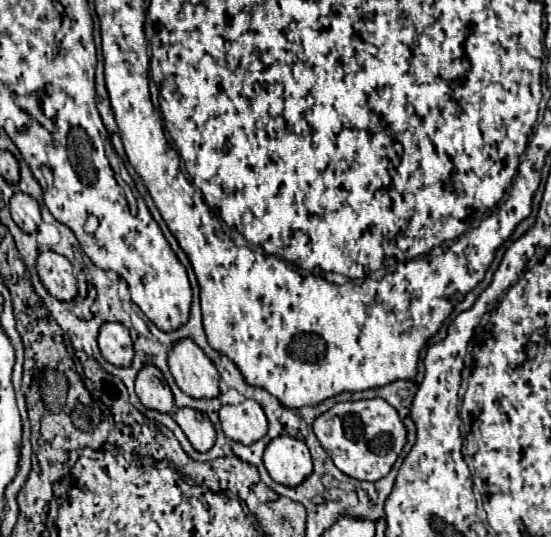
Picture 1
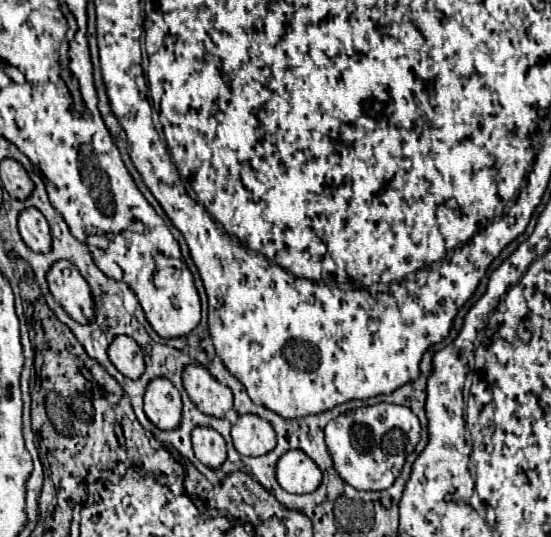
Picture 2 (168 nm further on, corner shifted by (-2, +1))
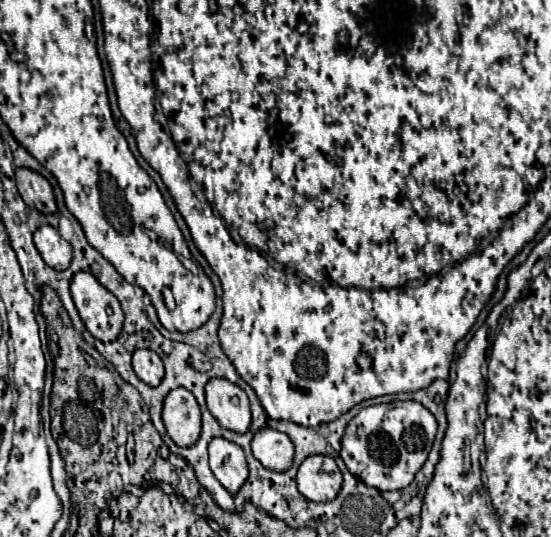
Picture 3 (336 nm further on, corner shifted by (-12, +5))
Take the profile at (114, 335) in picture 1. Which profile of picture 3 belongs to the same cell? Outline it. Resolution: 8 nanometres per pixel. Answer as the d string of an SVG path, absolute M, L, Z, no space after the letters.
M136 350L132 356L132 366L136 376L148 386L158 386L164 378L164 364L152 350Z

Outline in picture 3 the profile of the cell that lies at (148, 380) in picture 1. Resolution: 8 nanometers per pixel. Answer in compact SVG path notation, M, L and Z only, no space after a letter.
M176 388L166 396L162 420L168 436L182 448L196 444L200 438L200 406L184 388Z

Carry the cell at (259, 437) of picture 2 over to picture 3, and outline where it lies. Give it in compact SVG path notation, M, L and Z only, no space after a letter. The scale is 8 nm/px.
M264 428L252 438L252 454L272 472L286 472L294 460L294 444L278 430Z

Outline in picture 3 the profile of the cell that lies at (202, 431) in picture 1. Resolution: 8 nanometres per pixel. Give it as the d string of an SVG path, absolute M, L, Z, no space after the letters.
M214 438L208 446L210 468L218 482L234 496L248 480L248 464L244 450L224 438Z

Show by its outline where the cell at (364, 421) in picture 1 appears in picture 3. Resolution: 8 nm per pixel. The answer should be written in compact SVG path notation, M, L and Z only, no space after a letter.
M390 402L362 408L348 424L340 456L346 468L366 486L402 490L424 466L436 436L436 418L420 402Z

